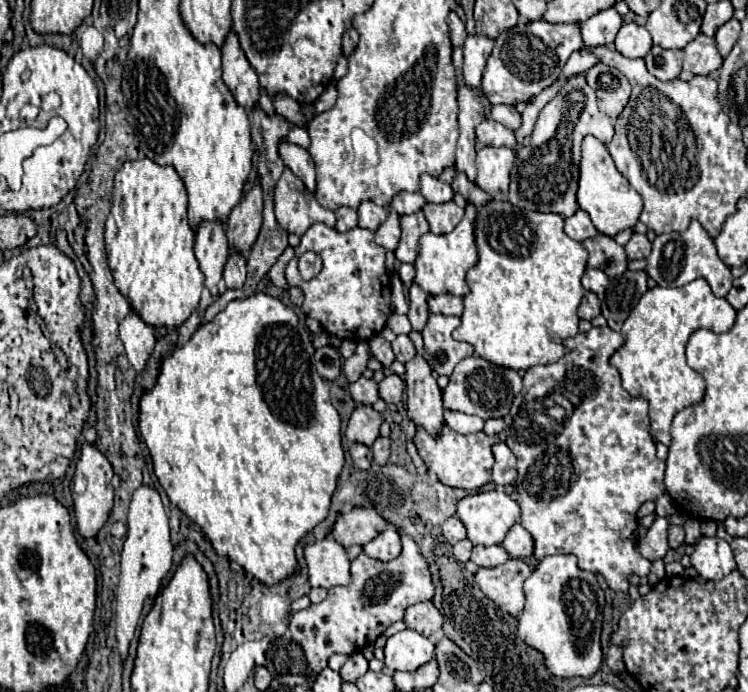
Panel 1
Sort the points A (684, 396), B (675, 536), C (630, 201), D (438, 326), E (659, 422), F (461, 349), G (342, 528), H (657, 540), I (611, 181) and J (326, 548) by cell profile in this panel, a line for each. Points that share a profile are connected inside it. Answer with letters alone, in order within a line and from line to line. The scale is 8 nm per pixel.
A E
B
C I
D F
G
H
J

